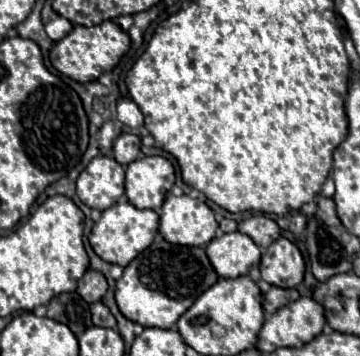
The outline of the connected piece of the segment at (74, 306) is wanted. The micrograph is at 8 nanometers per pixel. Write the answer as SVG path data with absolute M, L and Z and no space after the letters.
M78 293L56 295L48 305L48 317L68 325L76 337L82 335L82 331L86 331L88 327L92 327L90 305Z

